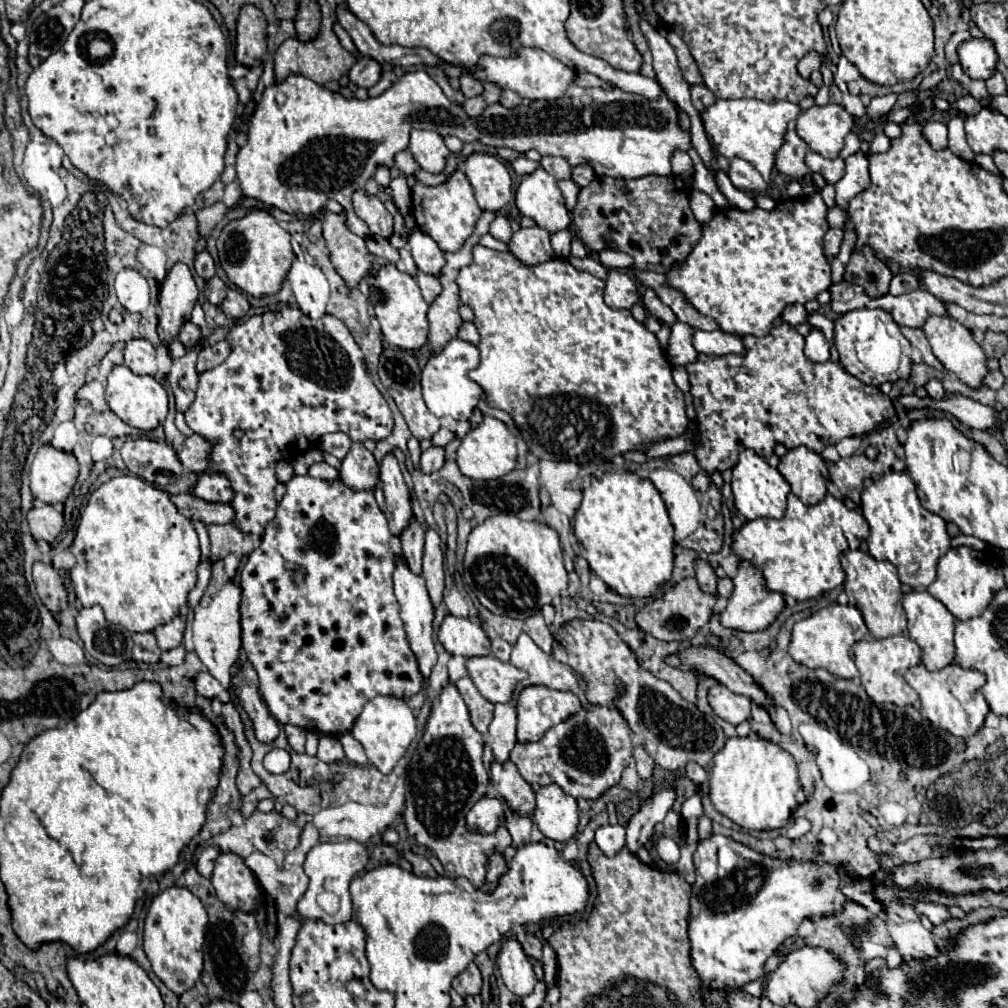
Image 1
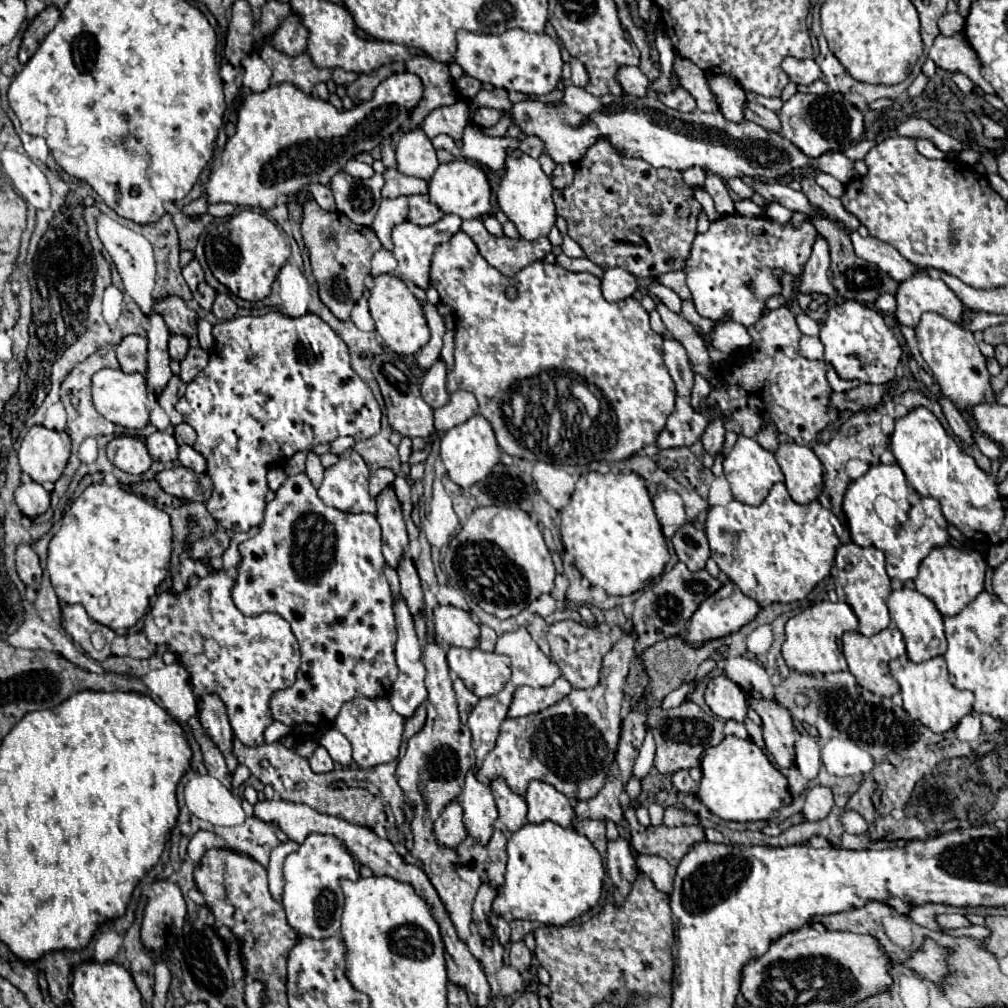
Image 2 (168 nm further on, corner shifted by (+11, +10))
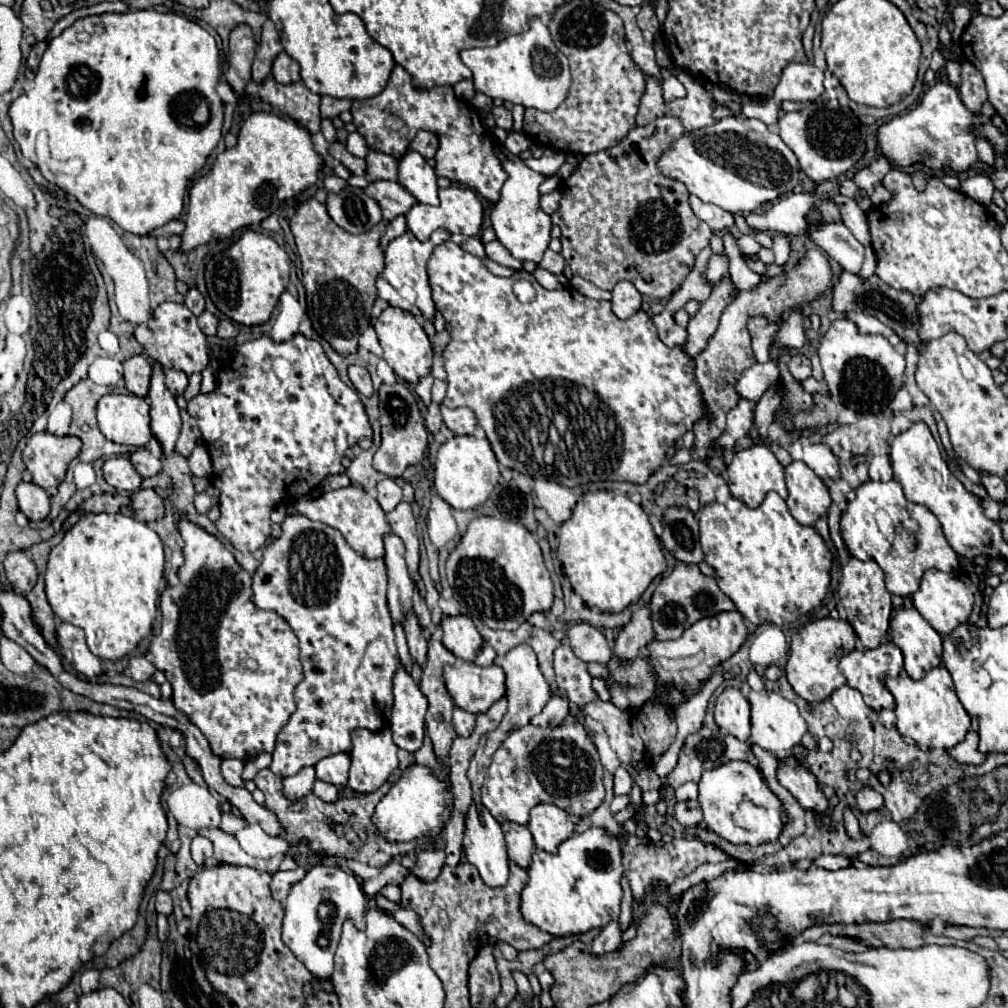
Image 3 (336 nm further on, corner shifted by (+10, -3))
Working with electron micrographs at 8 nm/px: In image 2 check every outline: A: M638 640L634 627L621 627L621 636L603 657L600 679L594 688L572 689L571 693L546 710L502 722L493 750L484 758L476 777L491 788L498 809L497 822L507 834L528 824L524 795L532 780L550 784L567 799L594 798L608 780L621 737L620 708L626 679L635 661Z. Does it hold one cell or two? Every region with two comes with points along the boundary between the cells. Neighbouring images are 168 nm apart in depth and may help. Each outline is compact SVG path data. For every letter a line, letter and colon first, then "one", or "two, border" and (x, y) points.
A: two, border (490, 787), (490, 784), (495, 779), (501, 778), (512, 791), (523, 797)

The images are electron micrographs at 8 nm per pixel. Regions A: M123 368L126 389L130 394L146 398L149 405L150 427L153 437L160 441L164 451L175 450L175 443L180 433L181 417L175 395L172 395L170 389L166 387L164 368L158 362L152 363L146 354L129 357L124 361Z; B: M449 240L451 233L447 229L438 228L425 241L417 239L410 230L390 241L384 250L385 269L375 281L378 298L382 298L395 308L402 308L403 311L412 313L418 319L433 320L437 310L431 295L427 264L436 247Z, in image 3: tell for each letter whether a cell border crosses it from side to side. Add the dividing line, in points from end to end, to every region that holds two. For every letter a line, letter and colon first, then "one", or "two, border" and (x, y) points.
A: two, border (152, 363), (150, 380), (146, 397)
B: one

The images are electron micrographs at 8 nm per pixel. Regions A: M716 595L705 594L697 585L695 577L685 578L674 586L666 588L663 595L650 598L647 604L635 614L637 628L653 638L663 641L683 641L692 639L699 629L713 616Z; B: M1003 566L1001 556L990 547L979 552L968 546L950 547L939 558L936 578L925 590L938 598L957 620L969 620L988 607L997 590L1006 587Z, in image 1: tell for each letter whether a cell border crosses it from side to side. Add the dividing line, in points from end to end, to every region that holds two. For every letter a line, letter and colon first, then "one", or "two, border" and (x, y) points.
A: one
B: one

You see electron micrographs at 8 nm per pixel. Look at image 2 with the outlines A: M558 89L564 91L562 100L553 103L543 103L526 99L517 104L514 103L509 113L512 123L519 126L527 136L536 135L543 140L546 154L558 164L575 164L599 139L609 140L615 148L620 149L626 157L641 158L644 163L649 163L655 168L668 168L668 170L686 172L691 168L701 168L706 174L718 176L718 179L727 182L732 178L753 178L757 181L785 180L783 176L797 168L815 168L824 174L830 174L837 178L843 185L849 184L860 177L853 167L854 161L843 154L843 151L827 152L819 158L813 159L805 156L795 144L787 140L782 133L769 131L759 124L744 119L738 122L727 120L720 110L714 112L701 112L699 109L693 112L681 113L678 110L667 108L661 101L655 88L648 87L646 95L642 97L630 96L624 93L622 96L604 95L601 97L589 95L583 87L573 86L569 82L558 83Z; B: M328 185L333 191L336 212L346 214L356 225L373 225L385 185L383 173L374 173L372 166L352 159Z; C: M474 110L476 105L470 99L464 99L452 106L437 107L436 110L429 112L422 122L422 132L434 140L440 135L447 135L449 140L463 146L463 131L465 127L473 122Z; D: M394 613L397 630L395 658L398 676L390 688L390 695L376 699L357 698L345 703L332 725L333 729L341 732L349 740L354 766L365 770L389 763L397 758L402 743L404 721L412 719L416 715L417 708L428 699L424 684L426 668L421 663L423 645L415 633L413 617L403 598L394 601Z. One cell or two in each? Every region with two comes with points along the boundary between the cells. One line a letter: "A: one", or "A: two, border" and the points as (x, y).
A: one
B: two, border (342, 170), (350, 175), (362, 178), (370, 176), (373, 172)
C: one
D: two, border (388, 697), (392, 709), (404, 720)

